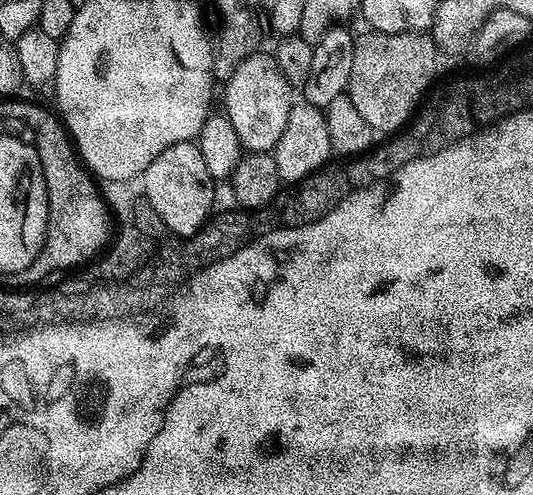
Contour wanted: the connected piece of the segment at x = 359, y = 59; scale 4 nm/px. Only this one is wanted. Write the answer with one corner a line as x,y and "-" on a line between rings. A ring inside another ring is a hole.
366,31
363,37
359,36
354,43
352,51
352,75
350,76
350,88
348,96
352,99
352,104
356,107
356,111
360,111
360,115
364,118
364,123
368,123
368,127
373,129
378,135
393,135
403,128
401,126
405,121
409,122
413,118
420,102
425,98
428,90
435,84
434,76
438,73
438,57
440,58
440,50
434,43
433,36
429,32
420,33
375,33

